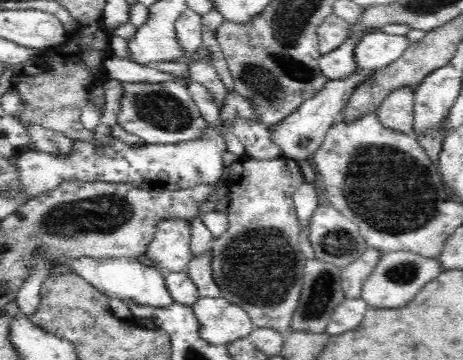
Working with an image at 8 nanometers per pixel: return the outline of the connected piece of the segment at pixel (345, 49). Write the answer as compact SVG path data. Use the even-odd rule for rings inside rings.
M371 29L359 37L353 37L353 39L346 39L340 47L325 53L319 57L319 68L323 73L323 76L327 80L345 79L347 75L351 73L357 73L357 66L355 66L355 46L360 41L361 37L373 32L378 32L380 29Z

